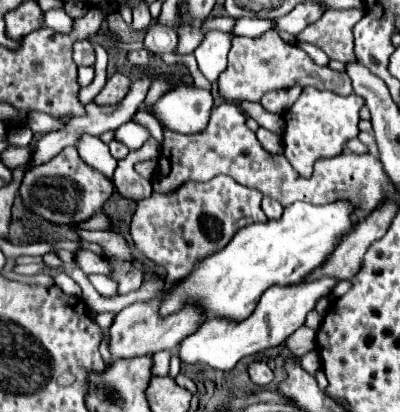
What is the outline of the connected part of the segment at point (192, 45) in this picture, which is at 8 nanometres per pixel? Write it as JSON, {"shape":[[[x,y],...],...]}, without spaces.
{"shape":[[[178,26],[176,32],[178,32],[176,54],[180,54],[180,56],[192,54],[204,40],[204,32],[200,32],[200,28],[194,28],[194,26]]]}

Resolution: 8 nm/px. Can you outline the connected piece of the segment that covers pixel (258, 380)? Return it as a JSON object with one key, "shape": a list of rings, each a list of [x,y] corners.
{"shape":[[[254,360],[248,364],[248,376],[256,386],[268,386],[274,378],[270,366],[266,362],[260,362],[260,360]]]}

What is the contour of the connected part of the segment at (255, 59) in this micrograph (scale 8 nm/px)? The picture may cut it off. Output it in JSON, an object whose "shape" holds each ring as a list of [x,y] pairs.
{"shape":[[[268,30],[262,36],[246,38],[238,36],[232,38],[232,48],[228,52],[228,68],[218,78],[220,96],[228,102],[260,102],[260,98],[270,90],[286,90],[294,84],[306,88],[318,88],[318,90],[330,90],[340,96],[352,94],[352,84],[348,80],[346,72],[336,72],[328,66],[318,66],[314,60],[296,44],[286,44],[276,30]]]}

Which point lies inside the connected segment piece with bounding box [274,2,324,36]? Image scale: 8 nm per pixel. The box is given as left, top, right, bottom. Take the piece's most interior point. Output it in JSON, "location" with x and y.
{"location":[301,16]}

